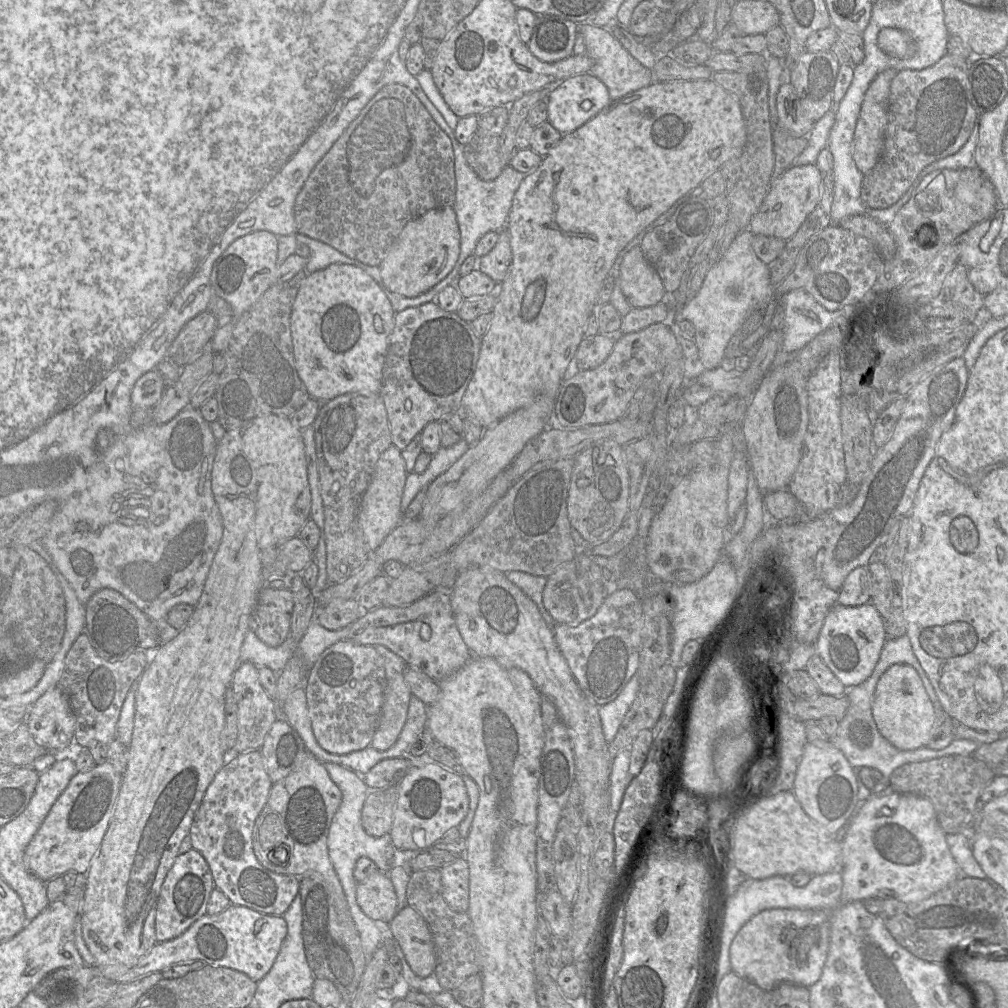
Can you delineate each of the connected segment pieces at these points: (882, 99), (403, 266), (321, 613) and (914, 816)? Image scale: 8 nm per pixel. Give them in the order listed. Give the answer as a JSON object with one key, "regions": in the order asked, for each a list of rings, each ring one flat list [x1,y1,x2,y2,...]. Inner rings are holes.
{"regions":[[[889,68,880,72,869,85,861,107,853,140,853,159,861,173,869,173,877,164,883,148,885,131,888,124,888,102,890,85,898,74,895,69]],[[453,207,432,209,409,221,378,266,384,286,405,297,425,293,453,269,460,254,460,229]],[[336,599,317,610,319,624,328,630,340,630,351,625,369,610,362,608,355,599]],[[894,792,885,796,871,795,847,823,846,833,841,841,840,872,843,879,843,903,869,898,894,898,905,903,920,902,961,876,932,802,924,796],[884,806,893,810,891,816,880,816,880,810]]]}

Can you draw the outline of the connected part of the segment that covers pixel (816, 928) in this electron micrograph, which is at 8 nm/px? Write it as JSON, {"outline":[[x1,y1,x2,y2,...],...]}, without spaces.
{"outline":[[766,909,748,920,730,946,731,970,763,990,781,983,810,987,821,977,830,943,830,911]]}

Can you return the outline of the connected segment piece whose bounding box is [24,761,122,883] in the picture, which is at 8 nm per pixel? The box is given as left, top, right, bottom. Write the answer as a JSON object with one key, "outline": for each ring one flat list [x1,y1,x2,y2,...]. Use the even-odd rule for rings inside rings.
{"outline":[[108,761,103,764,96,764,88,771,77,772,54,803,34,838,27,846,24,860,28,870,46,883,68,872,86,874,112,818,121,781,122,773]]}

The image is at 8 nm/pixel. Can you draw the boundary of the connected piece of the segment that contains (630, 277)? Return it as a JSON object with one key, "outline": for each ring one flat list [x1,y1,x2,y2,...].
{"outline":[[634,247,624,257,620,268,621,289,633,308,658,304,666,294,664,284,655,268,645,258,640,247]]}

